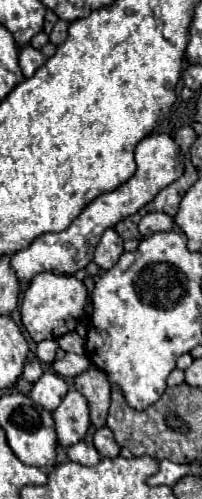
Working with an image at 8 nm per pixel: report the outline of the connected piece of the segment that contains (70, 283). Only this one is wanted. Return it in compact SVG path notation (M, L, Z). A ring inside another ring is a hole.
M44 271L32 279L30 287L24 293L20 307L22 325L36 343L44 339L58 339L76 329L76 325L86 313L86 305L88 305L88 291L80 279L76 279L74 275L56 275Z

